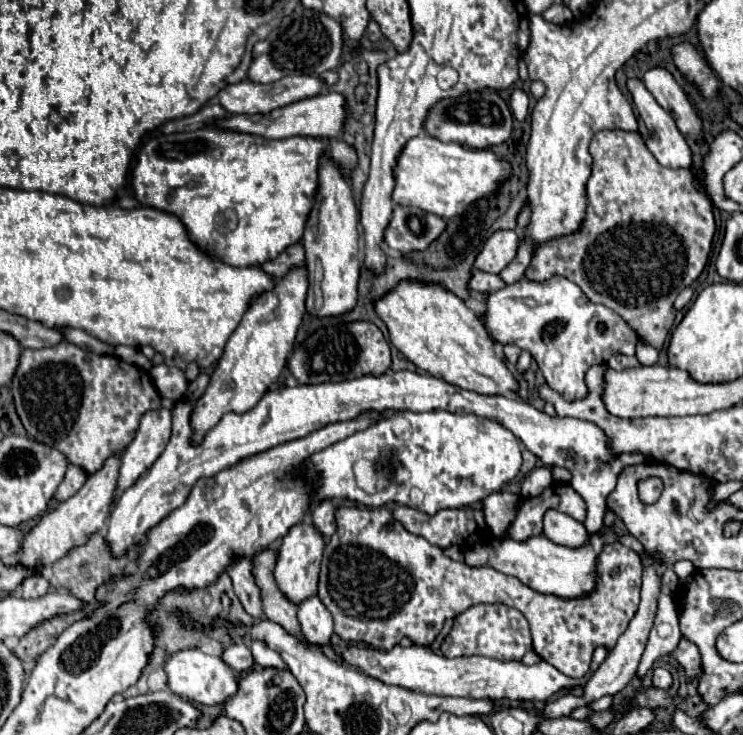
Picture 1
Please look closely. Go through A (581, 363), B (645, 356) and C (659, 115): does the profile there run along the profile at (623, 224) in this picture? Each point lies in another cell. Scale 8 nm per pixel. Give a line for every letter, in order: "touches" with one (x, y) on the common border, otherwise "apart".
A: touches (588, 299)
B: touches (649, 345)
C: touches (661, 163)

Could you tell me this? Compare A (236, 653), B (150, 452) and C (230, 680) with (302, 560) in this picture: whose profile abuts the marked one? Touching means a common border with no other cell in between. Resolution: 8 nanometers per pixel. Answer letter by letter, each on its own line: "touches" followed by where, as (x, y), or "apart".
A: apart
B: apart
C: apart

